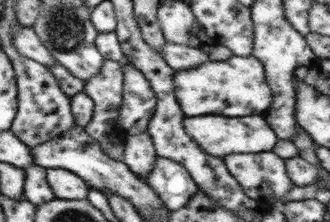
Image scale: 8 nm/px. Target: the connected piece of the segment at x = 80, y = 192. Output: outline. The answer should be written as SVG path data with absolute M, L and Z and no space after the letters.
M47 169L46 177L58 199L86 199L92 188L84 179L66 169Z

